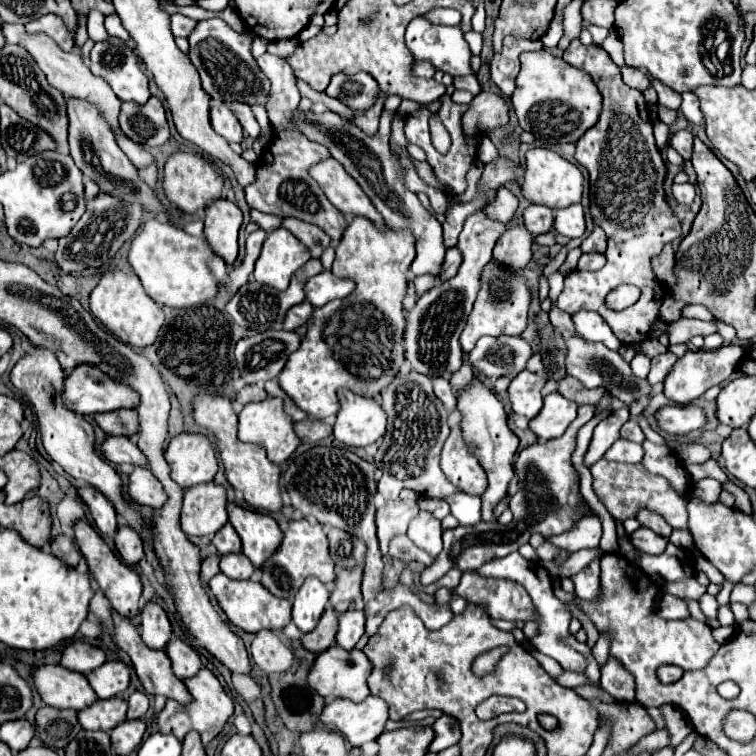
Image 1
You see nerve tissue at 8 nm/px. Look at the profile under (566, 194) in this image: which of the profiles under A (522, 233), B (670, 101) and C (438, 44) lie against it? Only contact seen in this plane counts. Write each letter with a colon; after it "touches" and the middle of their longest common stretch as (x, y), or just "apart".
A: apart
B: apart
C: apart

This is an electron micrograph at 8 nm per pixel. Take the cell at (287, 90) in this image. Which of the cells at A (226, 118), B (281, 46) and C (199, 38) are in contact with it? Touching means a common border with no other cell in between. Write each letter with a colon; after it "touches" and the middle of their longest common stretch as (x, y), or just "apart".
A: apart
B: touches (276, 54)
C: touches (267, 78)

